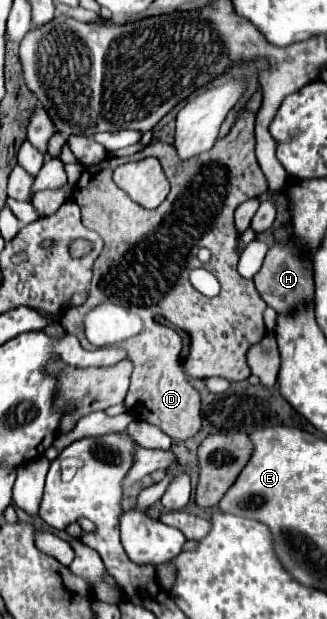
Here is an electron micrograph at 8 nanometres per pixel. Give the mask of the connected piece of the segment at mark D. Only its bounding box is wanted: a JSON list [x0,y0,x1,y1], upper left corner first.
[60,112,268,440]

